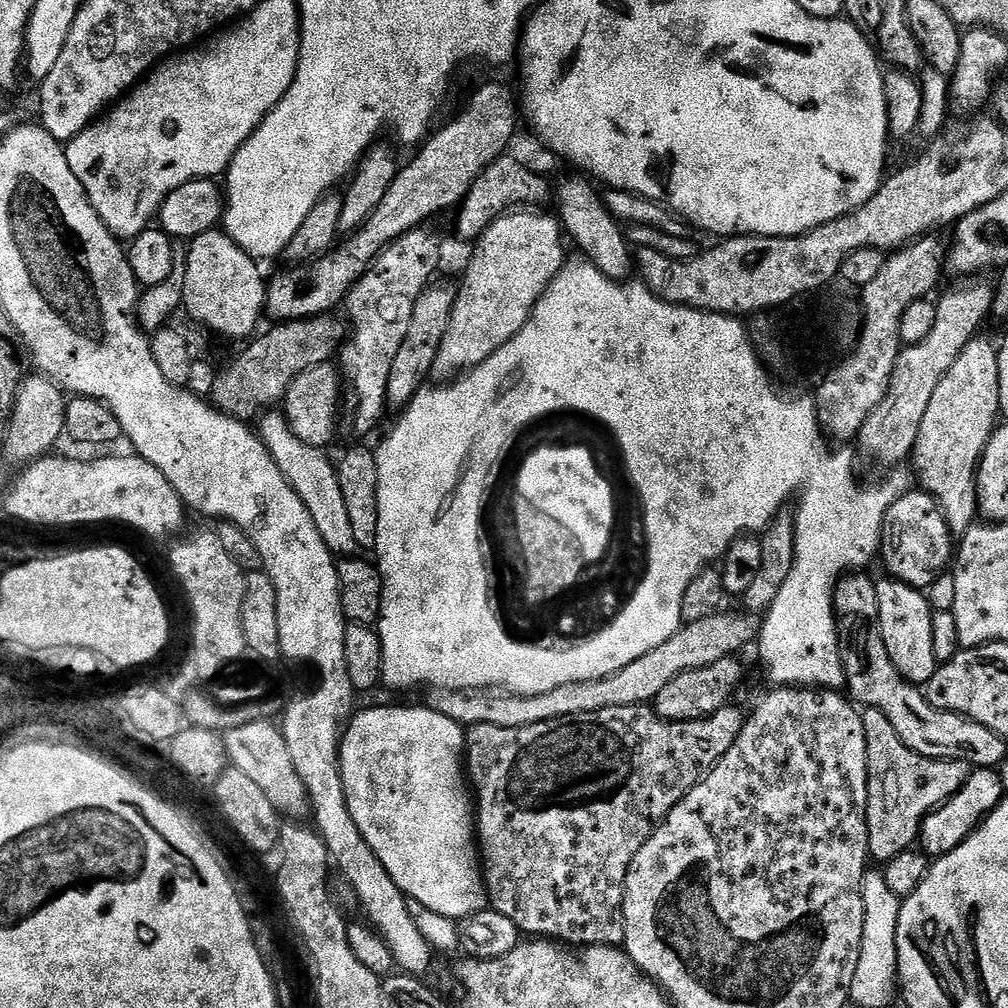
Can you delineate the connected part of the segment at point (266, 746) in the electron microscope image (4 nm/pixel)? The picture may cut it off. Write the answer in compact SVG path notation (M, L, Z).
M271 719L250 722L250 726L238 726L238 730L230 730L224 736L231 767L242 770L266 794L280 814L288 818L307 817L310 812L308 791L306 786L302 786L302 778L298 778L298 770L294 770L283 731L272 724L275 723Z

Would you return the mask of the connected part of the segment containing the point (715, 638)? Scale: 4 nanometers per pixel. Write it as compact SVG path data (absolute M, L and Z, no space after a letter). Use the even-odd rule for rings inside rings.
M721 610L710 618L702 618L693 624L684 624L662 646L654 646L650 654L642 654L630 666L622 666L606 678L590 682L566 682L558 690L546 690L546 694L520 696L504 688L433 688L427 694L427 707L438 714L446 714L461 726L489 724L503 728L534 726L538 722L550 722L554 718L570 718L574 714L594 714L594 710L610 710L614 706L651 705L669 682L678 674L698 670L718 662L718 658L736 656L759 637L762 624L755 615L744 610L727 612Z

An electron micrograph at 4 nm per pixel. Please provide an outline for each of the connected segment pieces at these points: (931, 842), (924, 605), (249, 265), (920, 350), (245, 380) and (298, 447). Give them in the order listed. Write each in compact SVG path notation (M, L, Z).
M978 768L968 776L968 781L948 799L941 808L930 812L920 824L919 847L925 856L939 858L950 854L964 839L970 835L980 823L995 810L1006 798L1006 789L1002 786L1002 778L995 768Z
M891 578L876 580L876 593L878 594L878 606L880 607L880 633L882 642L886 646L886 654L890 654L890 662L910 683L917 686L926 686L930 678L934 678L938 661L934 654L934 634L932 633L932 607L928 604L927 595L921 589L911 588L909 584L903 584L900 580Z
M227 232L198 234L188 246L183 311L188 311L202 327L228 340L247 341L261 327L260 315L265 315L268 298L266 276L256 264L259 263L254 257L239 248Z
M964 282L961 288L945 294L936 304L936 321L934 330L922 338L922 342L909 344L901 351L898 362L894 366L894 374L890 378L890 390L886 398L866 418L858 437L859 451L877 460L880 464L900 466L909 459L916 445L918 430L922 430L922 417L930 407L930 398L938 382L946 378L946 370L958 362L958 354L966 350L971 340L975 340L984 319L992 316L992 303L996 297L993 285L976 284L980 282Z
M325 314L307 320L290 320L277 323L269 332L261 331L233 364L217 375L211 403L226 415L245 422L255 421L265 410L275 409L298 374L329 363L339 353L342 332L340 336L340 328L332 318Z
M272 410L267 414L261 415L258 420L259 424L258 435L261 442L267 446L268 453L274 458L278 470L282 470L282 474L290 482L290 486L298 494L298 498L302 498L306 510L310 510L310 518L314 518L314 526L318 526L318 534L322 534L326 546L337 557L351 557L357 551L357 546L354 542L354 530L350 530L350 518L346 514L346 501L342 499L342 486L338 486L336 464L333 461L328 461L327 455L329 453L325 449L315 448L306 442L302 442L302 438L298 438L298 434L294 434L294 430L288 425L287 416L279 411Z

